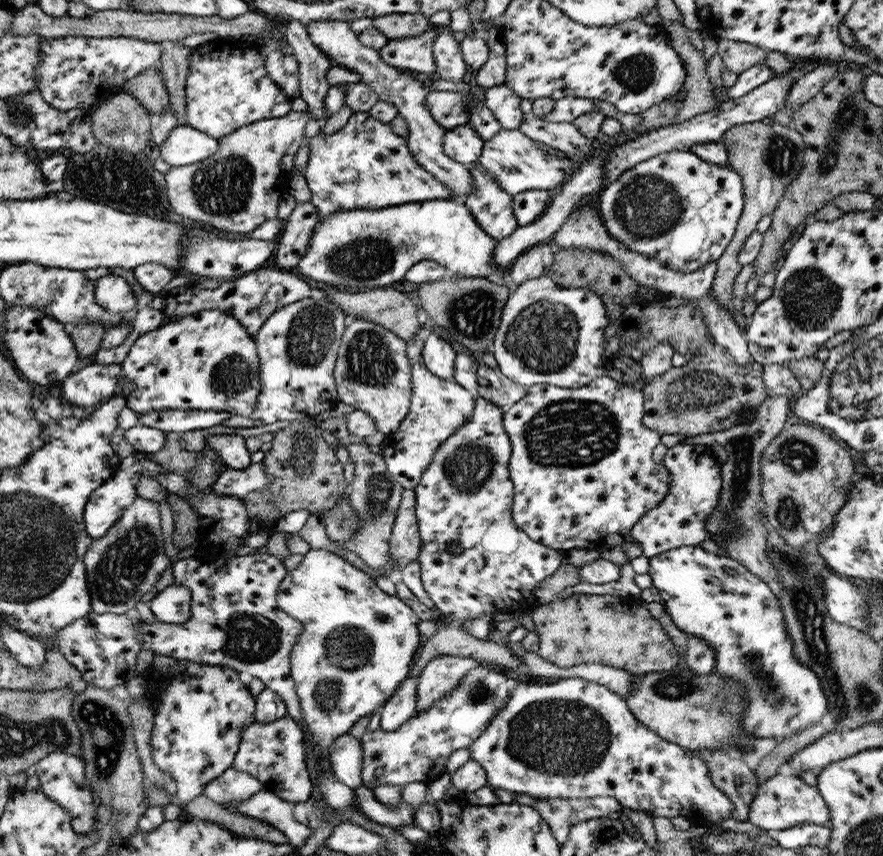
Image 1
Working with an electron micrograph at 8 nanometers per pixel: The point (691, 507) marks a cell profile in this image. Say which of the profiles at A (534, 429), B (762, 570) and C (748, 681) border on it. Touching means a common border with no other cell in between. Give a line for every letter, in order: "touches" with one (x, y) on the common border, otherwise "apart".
A: touches (658, 502)
B: touches (715, 505)
C: touches (674, 547)

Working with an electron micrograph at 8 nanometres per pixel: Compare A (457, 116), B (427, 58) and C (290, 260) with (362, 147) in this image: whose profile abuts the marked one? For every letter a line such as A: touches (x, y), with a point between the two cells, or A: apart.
A: apart
B: apart
C: touches (315, 209)

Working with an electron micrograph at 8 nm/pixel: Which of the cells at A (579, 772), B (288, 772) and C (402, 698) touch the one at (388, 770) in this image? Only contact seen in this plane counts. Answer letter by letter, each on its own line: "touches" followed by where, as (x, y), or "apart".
A: touches (494, 717)
B: apart
C: touches (397, 727)

